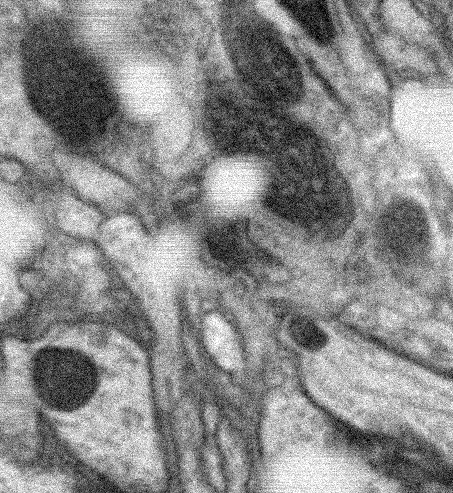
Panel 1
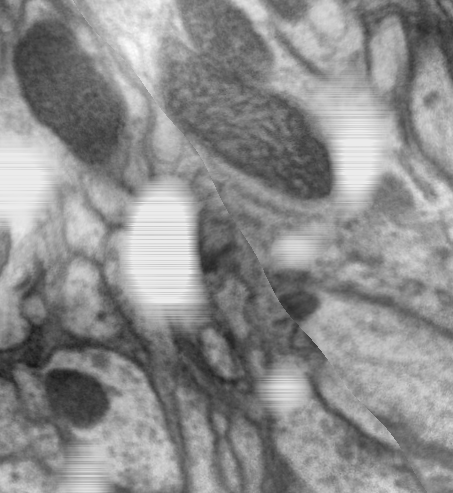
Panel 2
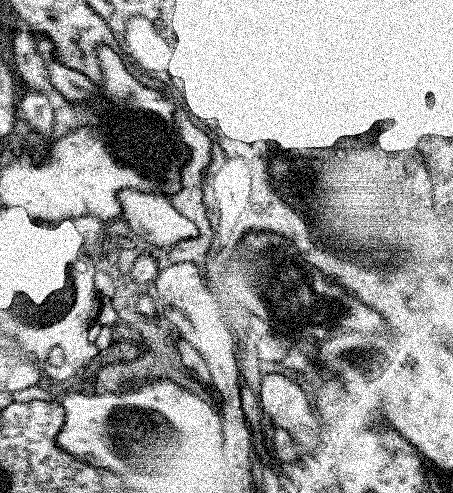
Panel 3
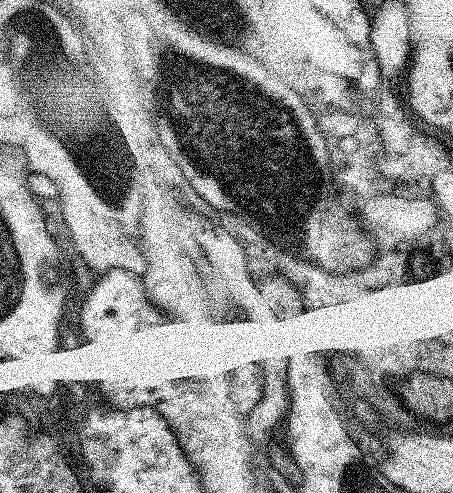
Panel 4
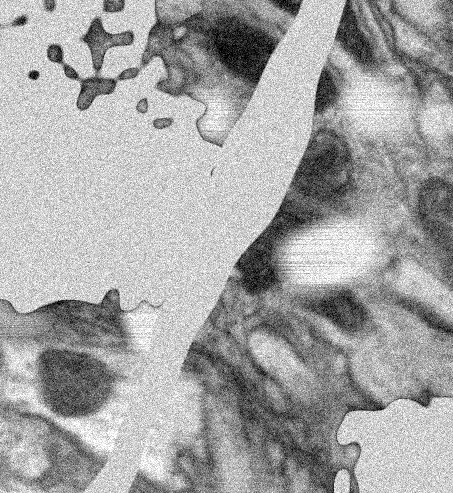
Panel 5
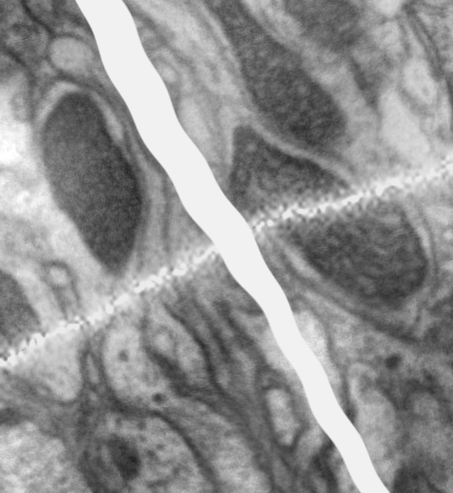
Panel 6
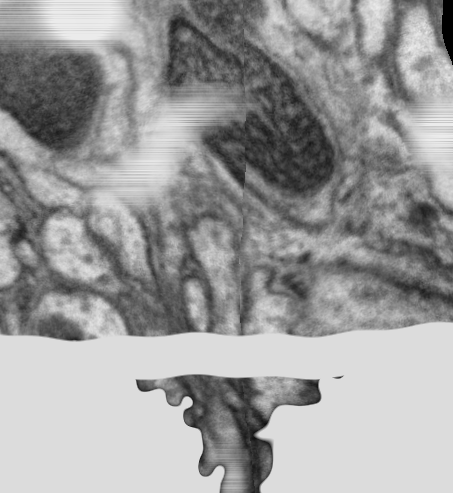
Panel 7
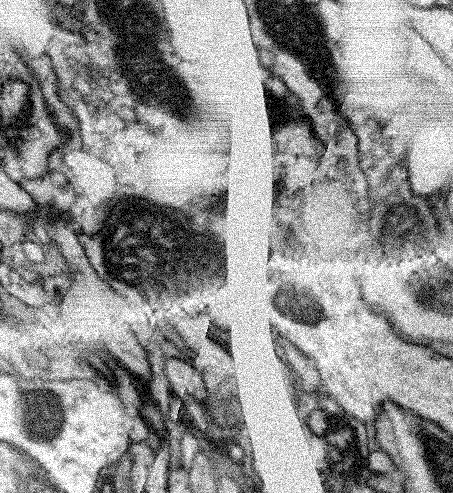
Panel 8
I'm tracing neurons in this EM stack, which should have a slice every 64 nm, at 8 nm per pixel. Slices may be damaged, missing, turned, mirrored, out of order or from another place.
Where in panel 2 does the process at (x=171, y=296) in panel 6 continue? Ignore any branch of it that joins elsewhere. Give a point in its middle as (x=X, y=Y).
(x=117, y=204)

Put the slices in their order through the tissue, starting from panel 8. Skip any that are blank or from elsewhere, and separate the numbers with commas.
8, 5, 3, 1, 2, 7, 6, 4

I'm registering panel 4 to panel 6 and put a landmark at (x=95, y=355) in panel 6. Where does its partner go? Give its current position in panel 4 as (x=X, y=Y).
(x=74, y=318)

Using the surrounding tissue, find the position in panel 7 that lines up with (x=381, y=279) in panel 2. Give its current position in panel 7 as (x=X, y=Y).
(x=370, y=245)

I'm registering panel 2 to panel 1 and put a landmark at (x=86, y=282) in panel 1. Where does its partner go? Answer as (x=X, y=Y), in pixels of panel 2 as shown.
(x=82, y=306)

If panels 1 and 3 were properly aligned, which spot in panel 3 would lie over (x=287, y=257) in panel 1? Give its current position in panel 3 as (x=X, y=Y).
(x=361, y=301)

